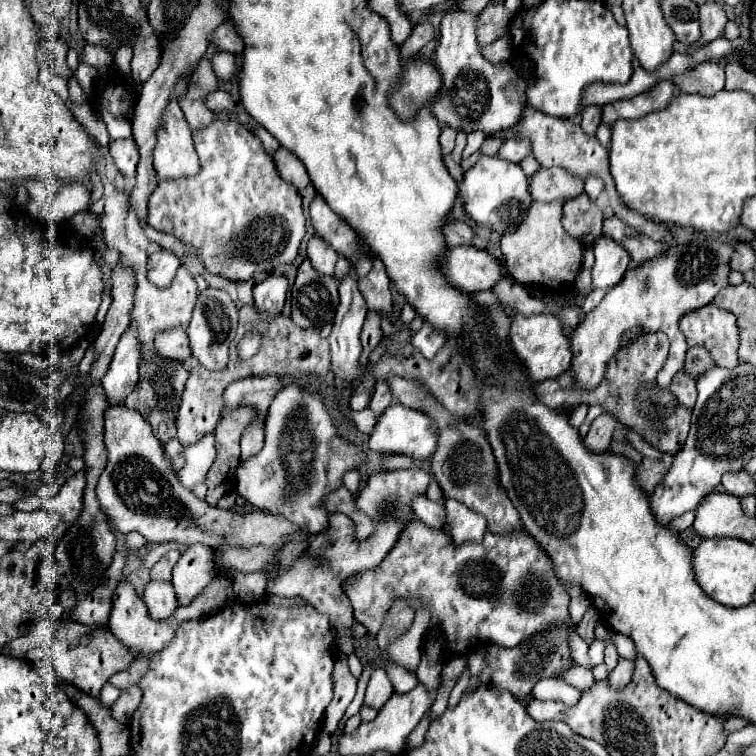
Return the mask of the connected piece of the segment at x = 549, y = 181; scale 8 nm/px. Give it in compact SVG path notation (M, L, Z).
M548 167L548 169L538 169L530 177L530 195L534 201L544 201L552 203L554 199L570 193L570 197L576 197L584 191L582 181L574 175L570 175L566 169L558 167Z

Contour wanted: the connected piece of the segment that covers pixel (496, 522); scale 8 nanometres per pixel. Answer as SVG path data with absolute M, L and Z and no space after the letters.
M436 405L430 411L430 417L440 427L438 449L432 457L432 473L440 483L444 497L452 497L466 507L482 513L488 521L488 531L507 535L509 533L524 533L524 525L518 509L512 505L504 487L500 485L496 457L486 439L486 433L470 423L452 423L448 425L448 411L442 405Z

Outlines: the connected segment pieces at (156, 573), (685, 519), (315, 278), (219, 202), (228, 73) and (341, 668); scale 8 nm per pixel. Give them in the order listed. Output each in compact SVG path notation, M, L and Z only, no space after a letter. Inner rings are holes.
M170 551L166 553L152 569L150 569L150 579L162 579L162 581L170 581L172 579L172 567L174 563L180 559L180 551Z
M688 511L688 513L680 515L680 517L676 517L674 521L670 521L670 523L668 523L668 529L676 531L676 533L682 533L684 529L692 527L692 521L694 521L694 511Z
M344 255L338 257L336 261L336 279L334 277L326 277L326 275L320 275L314 271L314 267L310 265L308 259L304 259L304 263L300 265L298 269L298 277L294 281L294 287L292 287L292 321L298 325L298 327L322 327L330 321L334 321L334 313L336 313L336 307L338 307L338 281L342 281L346 275L348 275L348 259Z
M228 119L212 121L194 131L194 143L200 159L200 173L194 177L160 181L148 199L148 223L156 231L174 235L192 247L208 273L230 281L246 281L254 275L266 275L280 265L292 263L302 241L302 197L292 183L280 177L260 139L236 119Z
M216 52L211 57L211 64L216 76L223 81L227 81L237 74L235 56L228 52Z
M340 655L336 659L336 673L334 673L334 699L328 705L326 713L324 713L324 731L326 733L334 733L338 723L342 721L342 715L346 713L348 705L352 703L354 695L356 695L356 685L358 679L350 673L346 655Z

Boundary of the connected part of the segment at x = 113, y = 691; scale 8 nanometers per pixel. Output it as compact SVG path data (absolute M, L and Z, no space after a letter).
M108 683L108 689L102 689L102 695L100 695L100 701L102 701L102 703L104 703L106 707L112 707L112 705L114 705L114 701L118 699L118 695L120 695L120 689Z

